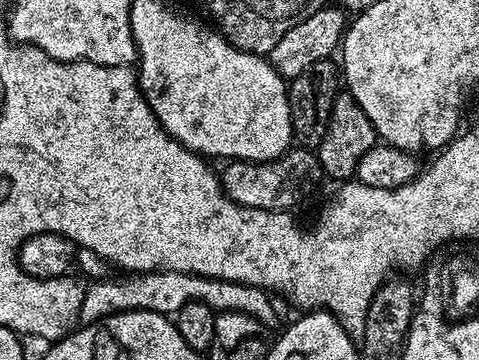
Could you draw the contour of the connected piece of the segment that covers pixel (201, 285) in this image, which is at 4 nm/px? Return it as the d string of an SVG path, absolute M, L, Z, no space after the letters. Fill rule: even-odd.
M144 270L139 274L122 276L124 277L121 280L97 279L85 287L80 307L79 323L81 325L93 324L107 316L130 310L146 310L171 317L178 310L182 310L186 302L206 302L206 306L210 306L210 310L217 314L241 312L242 315L249 316L250 319L257 320L268 328L281 327L280 316L276 313L276 304L272 301L275 300L273 293L267 288L250 286L242 282L230 282L223 280L221 276L206 278L198 274L182 274L179 270L170 272Z

